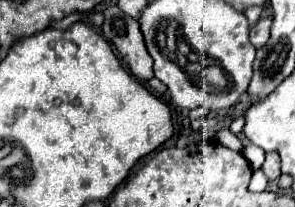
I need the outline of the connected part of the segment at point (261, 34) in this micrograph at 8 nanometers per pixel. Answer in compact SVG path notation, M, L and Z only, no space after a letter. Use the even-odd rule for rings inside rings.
M267 16L267 18L261 18L255 26L251 26L249 38L251 38L251 44L255 48L261 48L267 42L267 36L269 36L269 30L271 30L271 22L273 22L271 16Z

